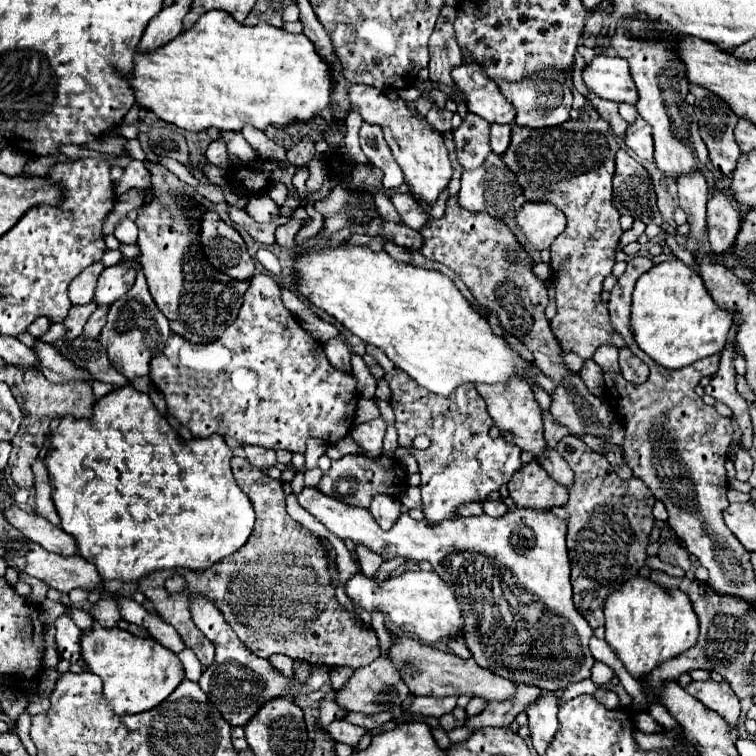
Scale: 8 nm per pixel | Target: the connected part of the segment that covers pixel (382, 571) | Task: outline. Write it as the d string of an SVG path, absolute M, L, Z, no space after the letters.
M394 557L394 559L384 561L384 563L378 567L378 571L376 571L374 579L378 579L378 581L388 579L388 577L390 577L390 573L392 573L394 569L398 569L400 565L404 565L404 563L408 563L408 561L410 561L410 559L406 559L406 557Z

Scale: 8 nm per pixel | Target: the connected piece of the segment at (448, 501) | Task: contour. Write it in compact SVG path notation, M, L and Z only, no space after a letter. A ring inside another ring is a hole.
M366 345L366 353L372 355L384 369L384 379L392 389L390 405L396 413L396 431L400 447L410 449L416 457L422 473L422 501L424 501L424 517L430 521L452 519L454 509L460 503L468 501L484 501L492 491L498 491L506 485L512 475L522 467L520 447L508 443L504 437L492 439L488 435L494 425L490 413L486 411L484 399L472 385L458 387L450 397L436 397L436 393L428 393L420 389L408 373L400 373L380 349ZM416 435L428 435L430 447L420 451L412 447Z

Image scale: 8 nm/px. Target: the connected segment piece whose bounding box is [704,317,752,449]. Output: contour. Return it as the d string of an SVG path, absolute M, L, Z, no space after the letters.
M736 317L736 321L730 327L728 343L726 343L724 351L720 353L720 369L704 391L710 397L714 397L716 401L726 403L734 411L734 419L738 419L740 429L742 429L742 447L750 449L752 447L752 423L750 423L750 415L748 415L748 401L744 397L740 397L736 391L736 369L732 363L736 357L736 347L738 347L738 343L736 343L738 323L740 323L740 317Z

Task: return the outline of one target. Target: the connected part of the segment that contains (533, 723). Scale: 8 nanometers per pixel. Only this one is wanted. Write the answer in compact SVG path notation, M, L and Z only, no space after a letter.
M546 691L540 699L534 701L532 707L526 709L526 713L532 731L532 745L538 755L542 755L558 729L558 697L552 691Z

